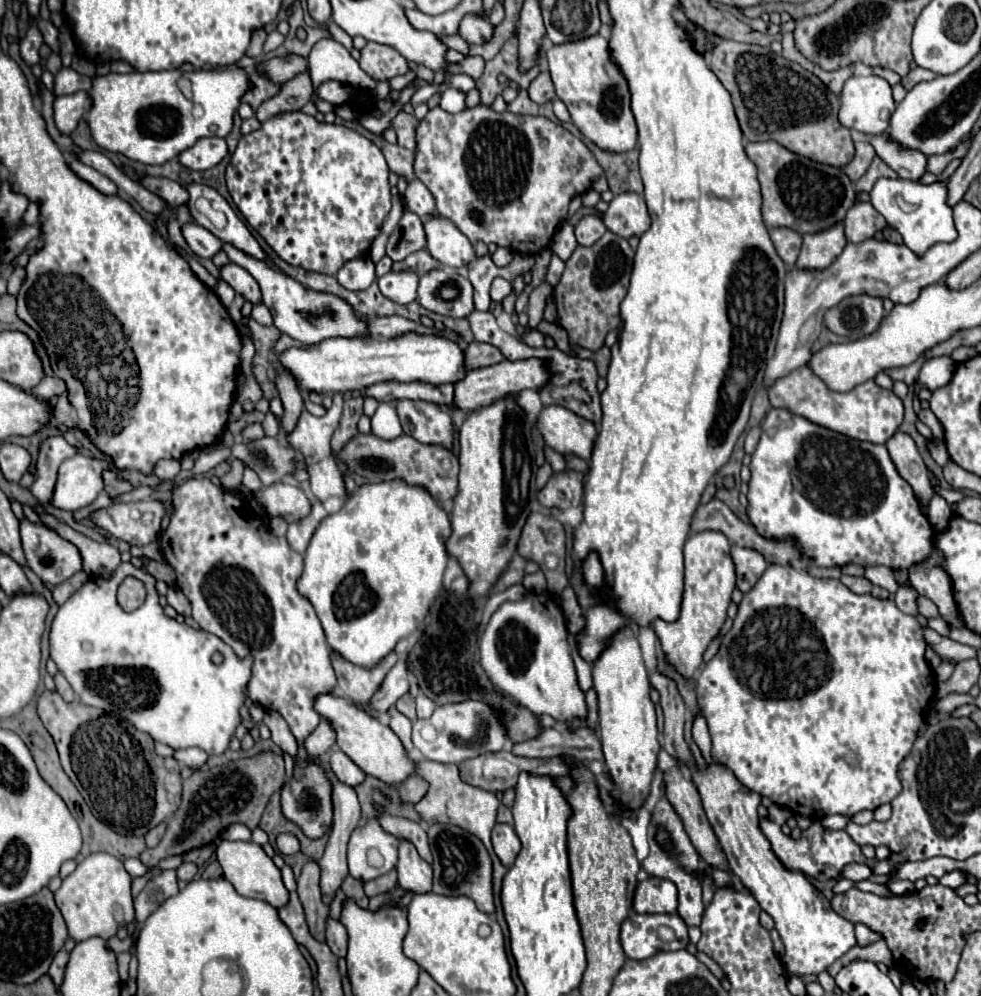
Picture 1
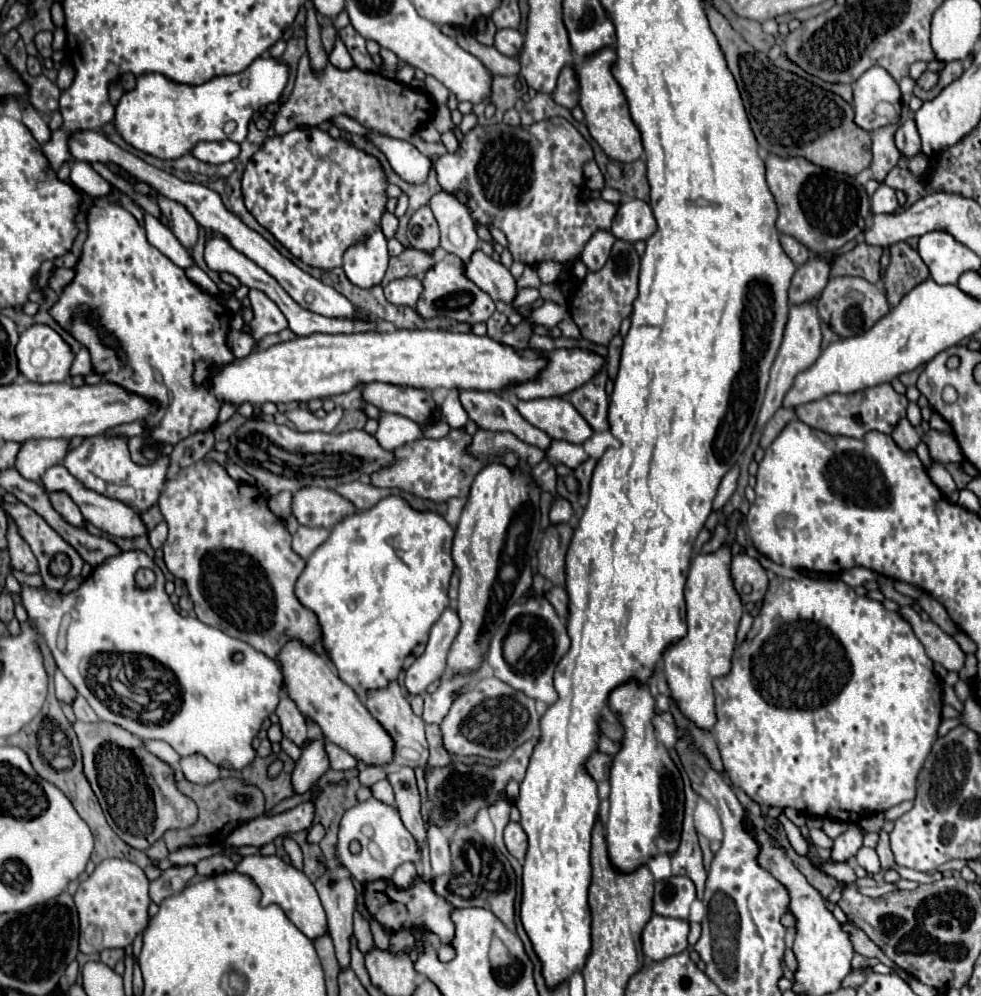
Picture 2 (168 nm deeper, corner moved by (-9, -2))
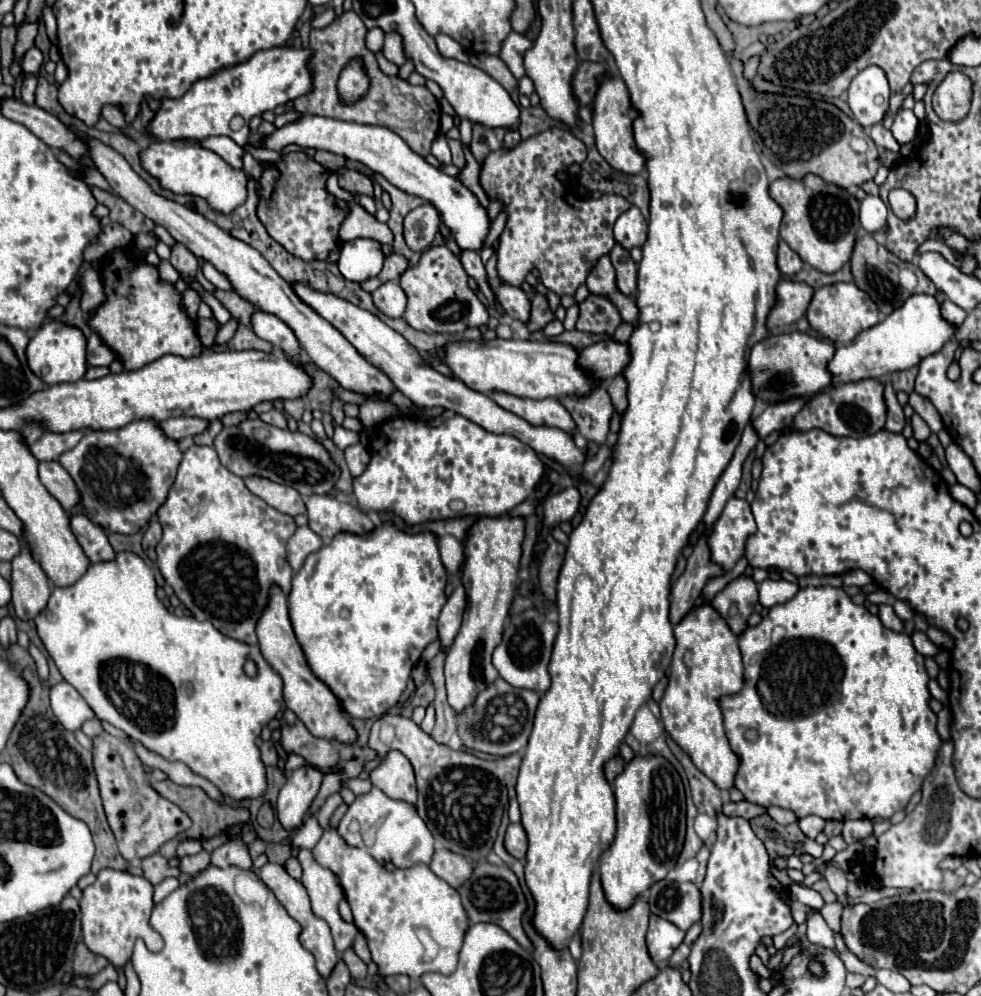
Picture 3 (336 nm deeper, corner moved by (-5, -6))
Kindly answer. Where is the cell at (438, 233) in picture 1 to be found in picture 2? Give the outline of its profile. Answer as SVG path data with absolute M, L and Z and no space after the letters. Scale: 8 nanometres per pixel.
M480 248L472 252L468 262L464 262L464 276L488 292L492 300L510 304L516 296L516 280L508 268L486 256Z

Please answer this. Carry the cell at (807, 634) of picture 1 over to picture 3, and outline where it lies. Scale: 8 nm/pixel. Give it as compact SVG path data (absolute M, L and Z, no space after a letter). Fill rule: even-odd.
M820 586L820 588L800 588L798 594L778 606L772 606L768 616L758 624L748 628L740 638L740 652L744 660L744 688L734 696L720 700L724 714L724 730L730 742L730 748L740 756L740 770L736 776L736 788L746 796L748 802L758 806L780 806L792 810L796 818L816 814L824 820L850 820L850 818L890 818L894 812L906 808L912 794L920 790L924 778L934 768L934 758L940 748L940 736L936 732L936 714L930 708L928 692L928 674L924 668L924 656L914 650L914 644L908 634L892 632L882 626L878 616L870 614L864 606L854 604L842 588ZM748 728L758 730L758 740L748 742L744 732Z

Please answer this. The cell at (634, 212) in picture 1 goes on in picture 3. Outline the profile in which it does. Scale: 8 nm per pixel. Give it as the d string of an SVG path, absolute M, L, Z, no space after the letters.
M630 206L630 210L626 210L616 220L616 226L614 226L616 242L626 250L630 250L634 246L642 246L646 242L646 236L648 236L648 224L644 216L636 206Z

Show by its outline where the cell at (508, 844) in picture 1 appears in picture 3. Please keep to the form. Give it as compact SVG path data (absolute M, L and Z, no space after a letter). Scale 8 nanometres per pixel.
M510 824L510 826L508 826L506 838L504 838L504 846L506 846L506 850L508 850L514 858L524 860L528 842L526 842L526 832L524 832L522 824Z

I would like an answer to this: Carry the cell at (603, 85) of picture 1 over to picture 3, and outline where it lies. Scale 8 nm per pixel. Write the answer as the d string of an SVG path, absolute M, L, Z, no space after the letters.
M610 74L600 78L600 88L594 98L594 122L592 122L596 134L596 148L614 170L624 174L640 174L646 168L646 158L638 152L634 142L634 130L632 130L634 120L636 120L636 110L630 102L624 80L618 74L614 74L614 78Z

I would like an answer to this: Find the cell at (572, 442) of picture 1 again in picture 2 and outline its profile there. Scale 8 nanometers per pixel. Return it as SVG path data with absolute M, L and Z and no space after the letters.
M538 398L516 404L518 412L536 428L544 430L552 440L566 440L570 444L584 444L594 436L590 424L576 412L576 408L562 398Z

